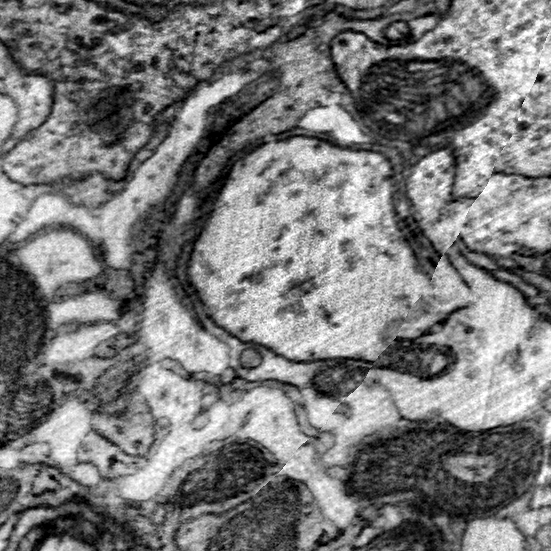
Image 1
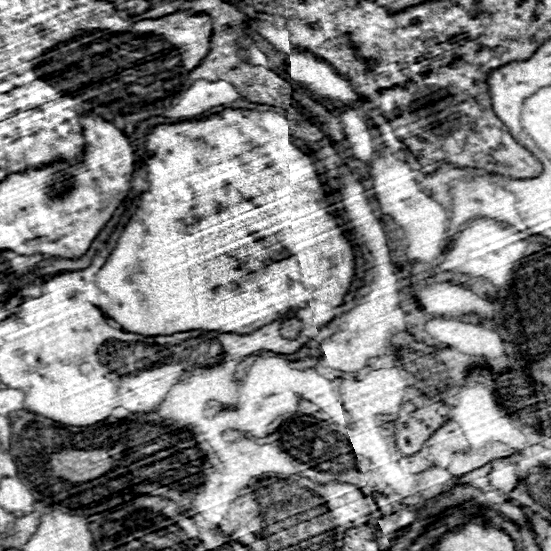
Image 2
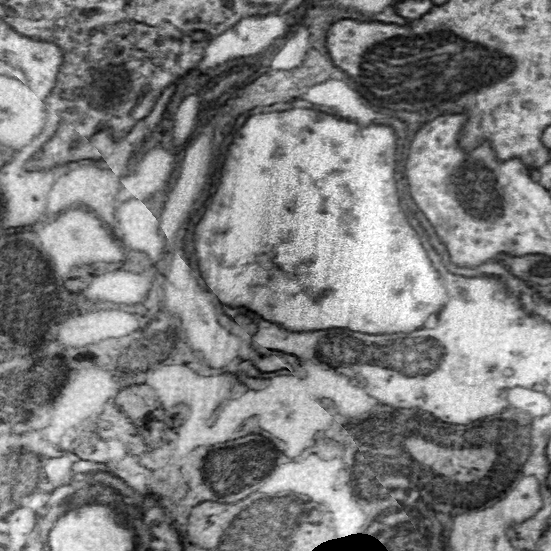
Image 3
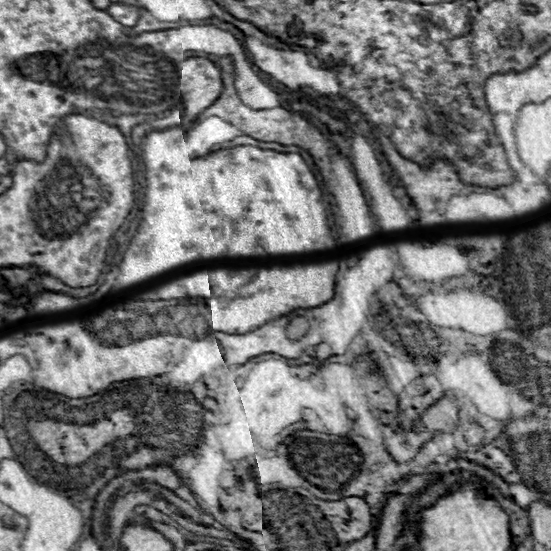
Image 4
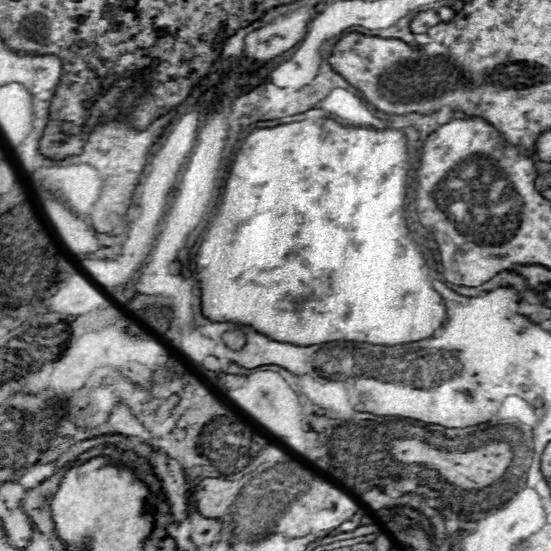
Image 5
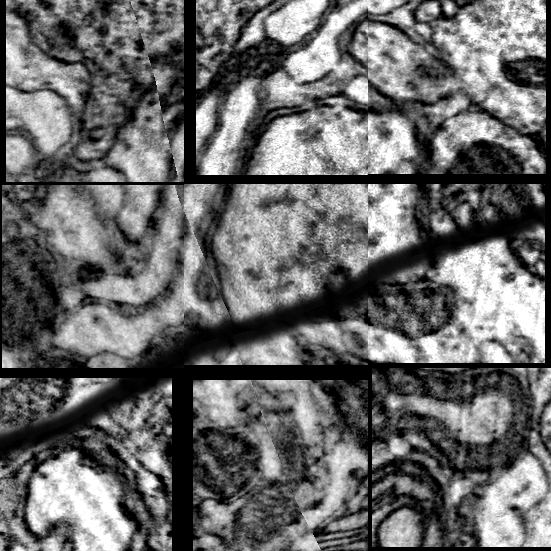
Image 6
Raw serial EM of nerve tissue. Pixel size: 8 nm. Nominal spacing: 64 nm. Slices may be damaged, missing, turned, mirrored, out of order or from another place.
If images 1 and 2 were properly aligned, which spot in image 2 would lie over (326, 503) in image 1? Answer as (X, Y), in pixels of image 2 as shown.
(228, 502)

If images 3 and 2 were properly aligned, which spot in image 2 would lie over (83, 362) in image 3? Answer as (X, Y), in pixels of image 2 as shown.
(479, 365)

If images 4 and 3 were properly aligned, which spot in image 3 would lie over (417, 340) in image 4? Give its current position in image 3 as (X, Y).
(142, 347)

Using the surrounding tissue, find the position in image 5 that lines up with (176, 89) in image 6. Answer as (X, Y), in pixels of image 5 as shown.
(159, 97)

